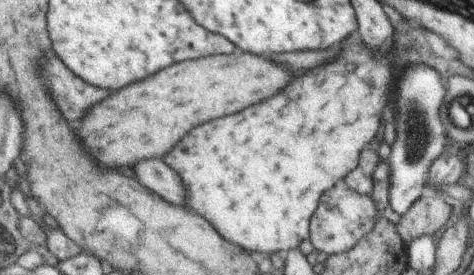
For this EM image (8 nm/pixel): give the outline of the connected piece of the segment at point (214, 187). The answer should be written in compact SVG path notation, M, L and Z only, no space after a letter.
M355 35L343 40L339 45L341 46L339 54L331 62L327 62L315 70L309 70L303 76L295 76L295 80L291 80L291 84L287 84L287 88L283 88L283 92L279 92L279 96L273 96L271 100L263 100L263 104L255 104L255 108L247 108L247 112L239 112L235 116L213 120L211 124L207 124L207 128L195 128L195 132L191 132L191 136L187 136L183 140L183 146L179 142L179 146L173 148L175 154L169 154L165 158L167 164L171 168L175 168L175 172L183 178L185 188L189 192L189 196L185 194L185 200L189 198L189 202L197 210L197 214L205 216L209 224L219 232L219 236L223 237L223 240L235 243L258 257L269 256L273 252L281 254L285 250L293 250L301 246L301 242L309 239L311 218L318 208L318 200L321 198L322 192L329 190L335 183L342 182L344 176L357 166L359 152L373 140L373 136L381 124L383 108L385 108L385 104L391 102L389 96L391 96L391 88L393 88L391 84L395 78L393 76L395 68L393 68L393 60L389 56L390 47L381 51L381 56L373 56L374 52L371 52L371 49L367 48Z

